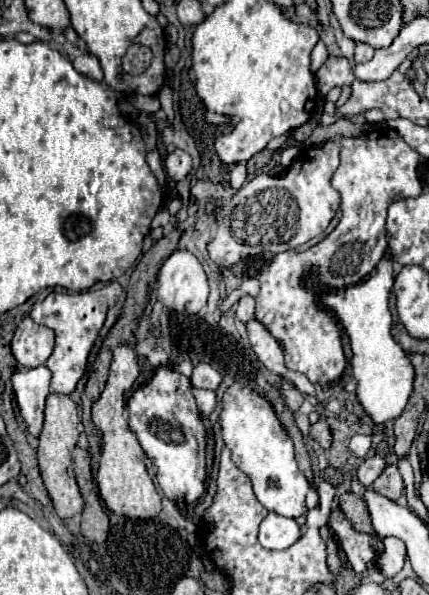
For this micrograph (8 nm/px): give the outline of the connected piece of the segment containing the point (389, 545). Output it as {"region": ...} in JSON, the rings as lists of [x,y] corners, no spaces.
{"region":[[[384,537],[384,553],[378,559],[378,569],[384,577],[392,579],[396,573],[400,573],[406,559],[404,543],[398,537]]]}

